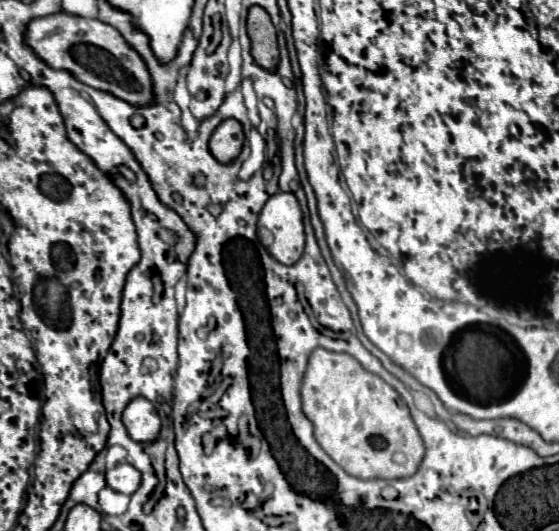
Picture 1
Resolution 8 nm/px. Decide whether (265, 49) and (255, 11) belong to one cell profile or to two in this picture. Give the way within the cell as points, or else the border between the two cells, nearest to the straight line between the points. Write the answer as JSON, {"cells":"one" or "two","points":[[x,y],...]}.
{"cells":"one","points":[[262,30]]}

